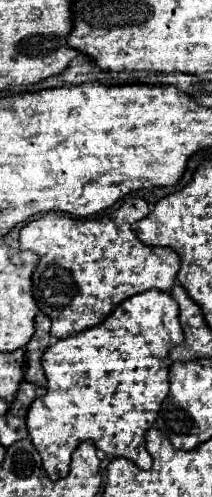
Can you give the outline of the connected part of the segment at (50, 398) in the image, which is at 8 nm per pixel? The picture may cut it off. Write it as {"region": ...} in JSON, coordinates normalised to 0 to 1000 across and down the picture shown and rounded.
{"region":[[[679,586],[585,602],[472,654],[349,670],[349,678],[274,682],[198,714],[217,751],[217,795],[170,799],[123,835],[123,859],[160,899],[179,903],[208,948],[245,968],[302,960],[330,944],[340,907],[387,887],[443,887],[519,920],[594,920],[660,944],[708,944],[717,920],[689,907],[679,871],[717,859],[755,811],[802,787],[792,706],[868,686],[840,646],[840,610],[792,586]]]}

